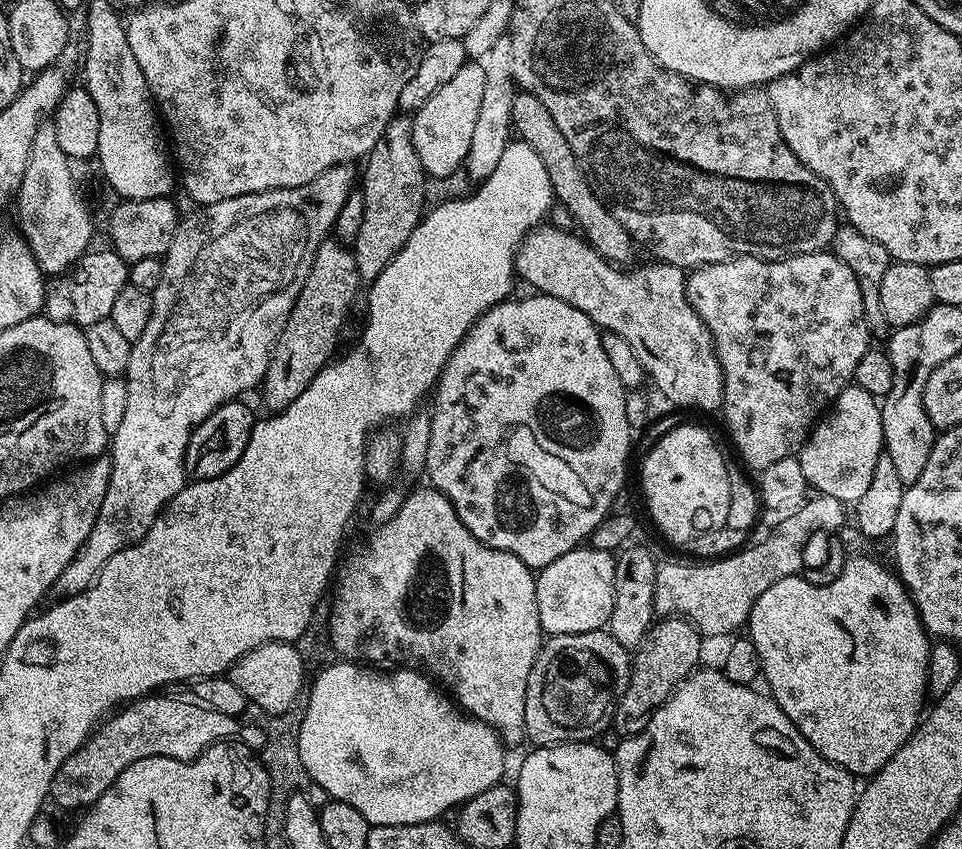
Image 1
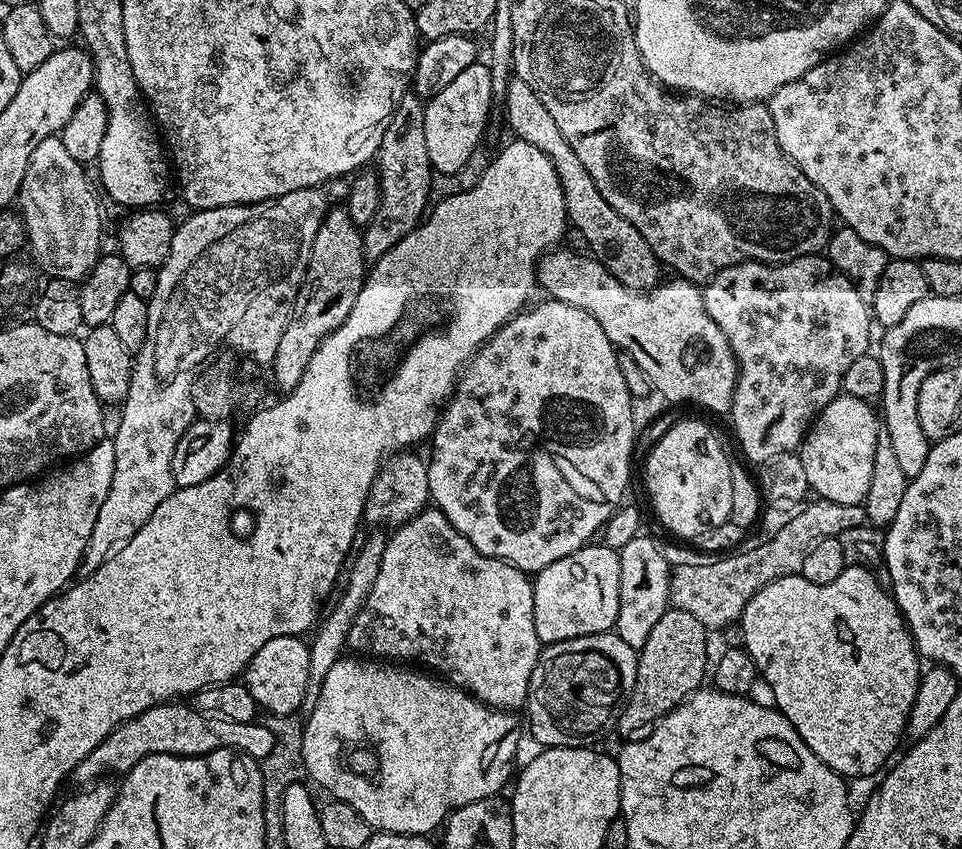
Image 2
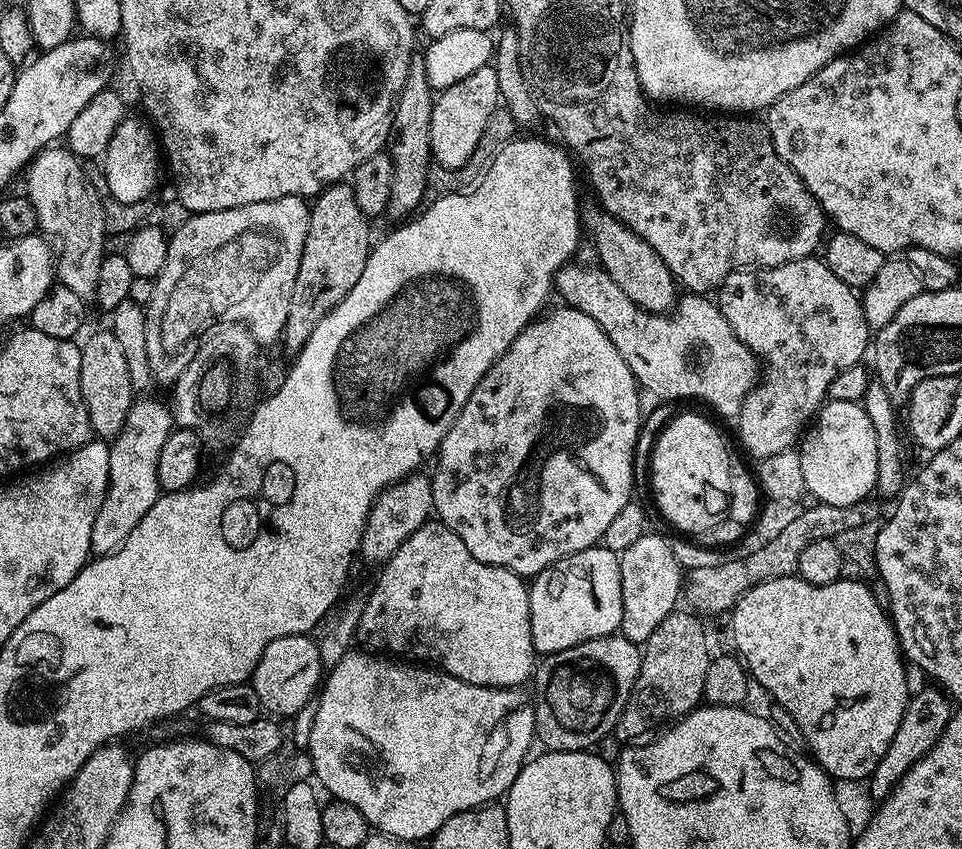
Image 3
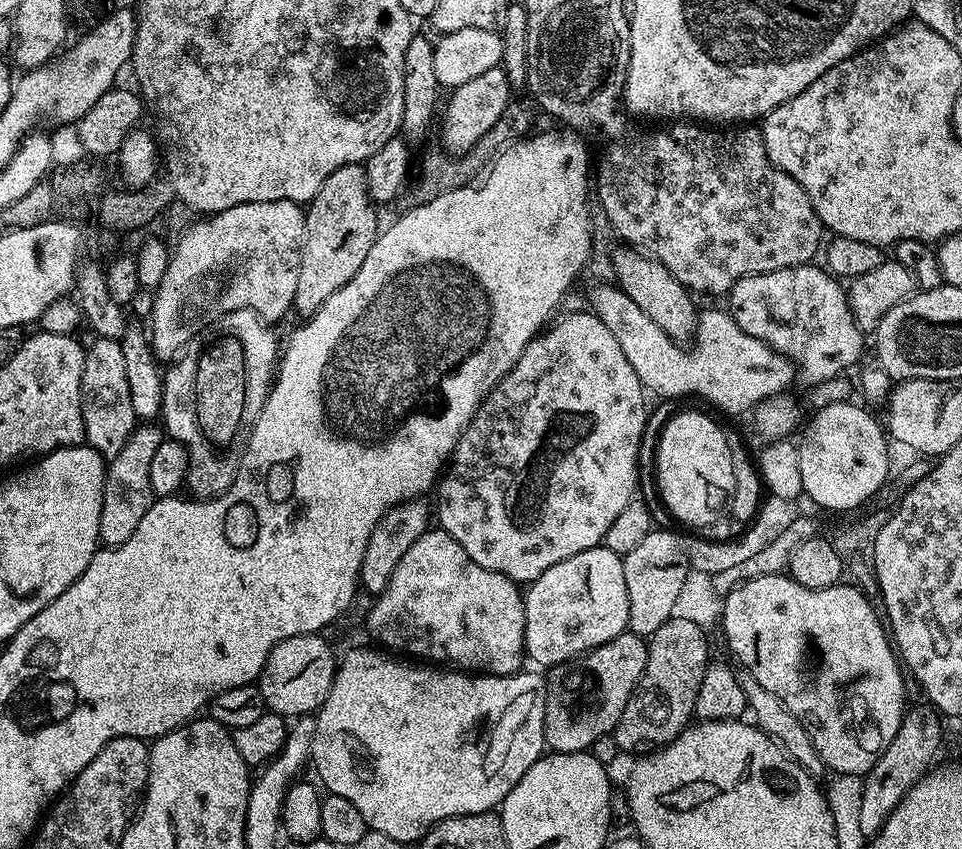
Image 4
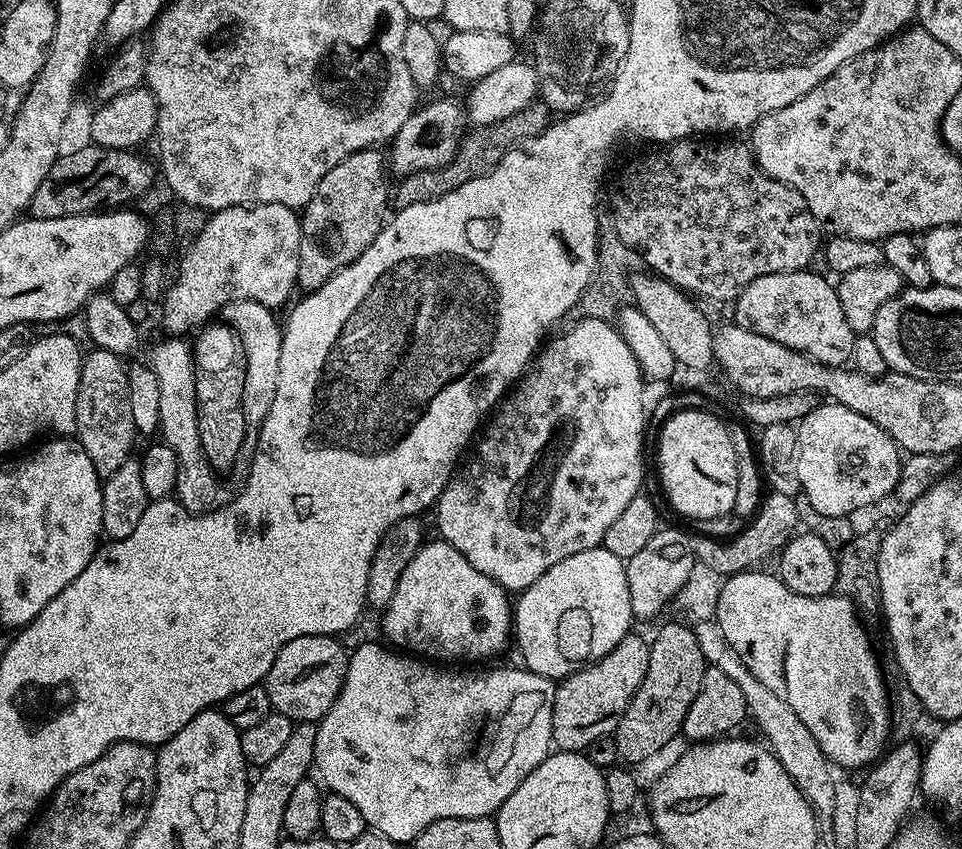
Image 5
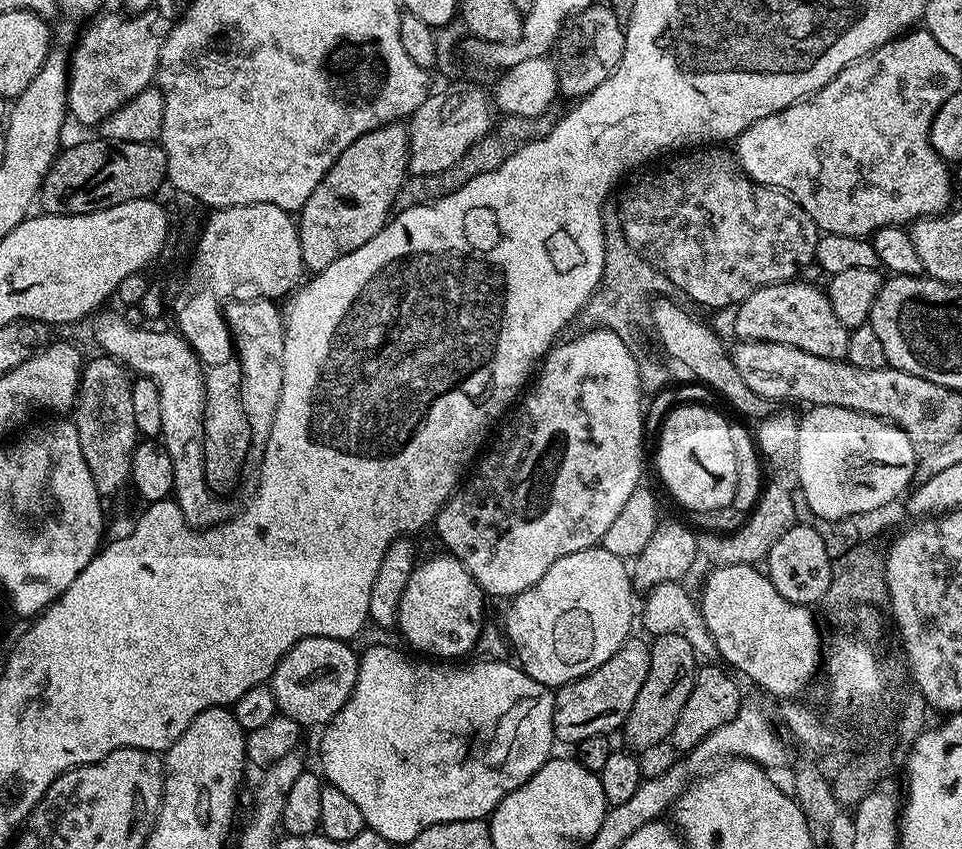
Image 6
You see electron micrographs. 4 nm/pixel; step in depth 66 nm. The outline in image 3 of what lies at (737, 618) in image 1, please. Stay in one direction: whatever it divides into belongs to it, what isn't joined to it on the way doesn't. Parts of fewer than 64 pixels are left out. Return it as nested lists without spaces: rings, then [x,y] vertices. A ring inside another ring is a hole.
[[[869,498],[854,502],[850,506],[830,506],[817,502],[812,509],[801,507],[798,518],[794,518],[794,522],[790,522],[790,526],[786,526],[783,534],[774,539],[772,543],[762,546],[762,550],[756,551],[750,558],[738,558],[737,560],[728,558],[718,566],[691,569],[686,576],[687,597],[689,594],[693,602],[701,608],[701,610],[699,609],[701,613],[727,613],[740,601],[742,594],[746,594],[746,590],[767,580],[793,575],[796,572],[802,550],[806,550],[806,546],[810,546],[810,542],[837,538],[843,531],[879,521],[881,519],[880,508],[875,502],[877,503],[875,499]]]

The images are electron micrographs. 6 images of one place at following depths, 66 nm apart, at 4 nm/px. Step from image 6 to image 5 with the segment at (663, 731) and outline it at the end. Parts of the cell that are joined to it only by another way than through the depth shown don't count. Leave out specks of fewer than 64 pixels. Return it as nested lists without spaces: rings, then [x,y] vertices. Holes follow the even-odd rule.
[[[684,624],[662,625],[657,630],[656,637],[651,637],[648,653],[650,662],[646,666],[646,678],[642,678],[642,686],[638,686],[630,706],[626,706],[626,714],[622,714],[614,733],[619,759],[628,766],[650,759],[655,752],[662,751],[675,736],[681,735],[680,727],[686,718],[686,710],[690,710],[690,702],[694,702],[698,695],[698,686],[702,686],[706,667],[698,638],[689,625],[688,628]]]

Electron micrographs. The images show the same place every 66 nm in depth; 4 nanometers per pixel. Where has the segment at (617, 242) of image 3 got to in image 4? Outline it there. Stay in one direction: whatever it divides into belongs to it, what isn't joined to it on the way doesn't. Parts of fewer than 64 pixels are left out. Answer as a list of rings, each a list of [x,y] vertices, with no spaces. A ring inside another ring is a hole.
[[[616,246],[612,251],[614,284],[622,289],[626,298],[654,322],[671,340],[688,342],[693,339],[698,307],[692,299],[693,293],[685,288],[662,262],[658,262],[652,255],[645,254],[639,248],[631,246]]]

